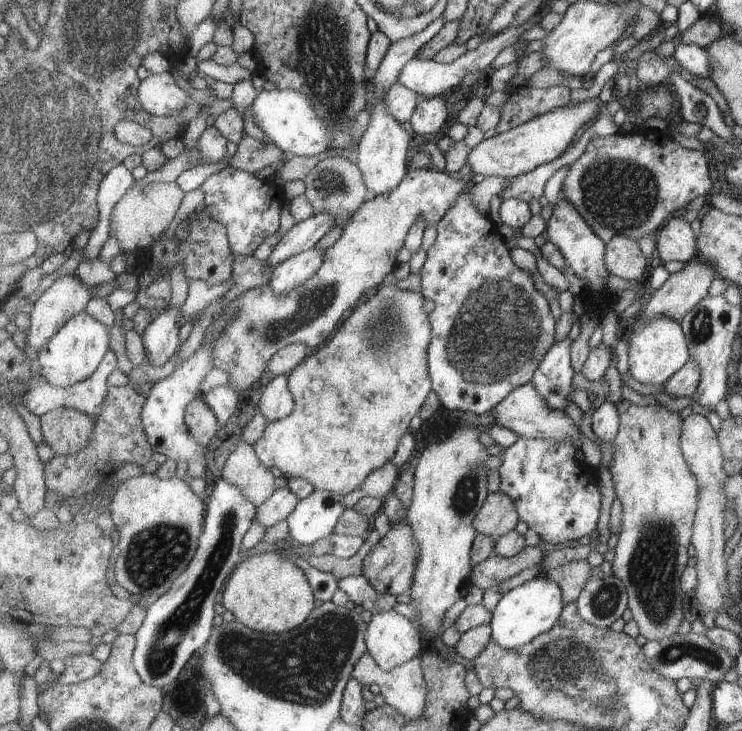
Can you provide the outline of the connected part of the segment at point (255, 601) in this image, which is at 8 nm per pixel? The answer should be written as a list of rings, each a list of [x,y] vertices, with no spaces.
[[[278,551],[249,557],[237,566],[222,594],[221,610],[230,611],[235,620],[264,634],[284,634],[301,627],[318,601],[305,572]]]

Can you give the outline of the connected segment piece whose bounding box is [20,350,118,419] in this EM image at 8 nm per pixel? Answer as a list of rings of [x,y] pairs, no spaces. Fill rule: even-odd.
[[[113,350],[105,356],[104,362],[99,366],[99,369],[87,381],[79,382],[78,384],[61,387],[50,384],[43,376],[35,378],[35,381],[30,386],[29,390],[23,394],[20,403],[22,403],[31,413],[41,417],[51,410],[56,410],[60,407],[68,407],[83,411],[87,415],[93,416],[97,419],[102,412],[105,398],[108,398],[109,386],[107,386],[107,378],[111,372],[117,370],[117,354]]]

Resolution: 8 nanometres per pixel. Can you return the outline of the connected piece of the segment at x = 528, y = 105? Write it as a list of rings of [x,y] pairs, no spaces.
[[[525,86],[510,93],[509,100],[502,106],[502,122],[496,132],[505,133],[518,125],[534,120],[546,113],[571,104],[572,90],[565,86],[547,89]]]

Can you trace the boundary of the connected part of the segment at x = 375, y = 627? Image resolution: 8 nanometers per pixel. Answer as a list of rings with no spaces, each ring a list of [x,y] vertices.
[[[391,610],[372,616],[366,646],[376,664],[391,671],[415,659],[424,640],[425,634],[415,621]]]

